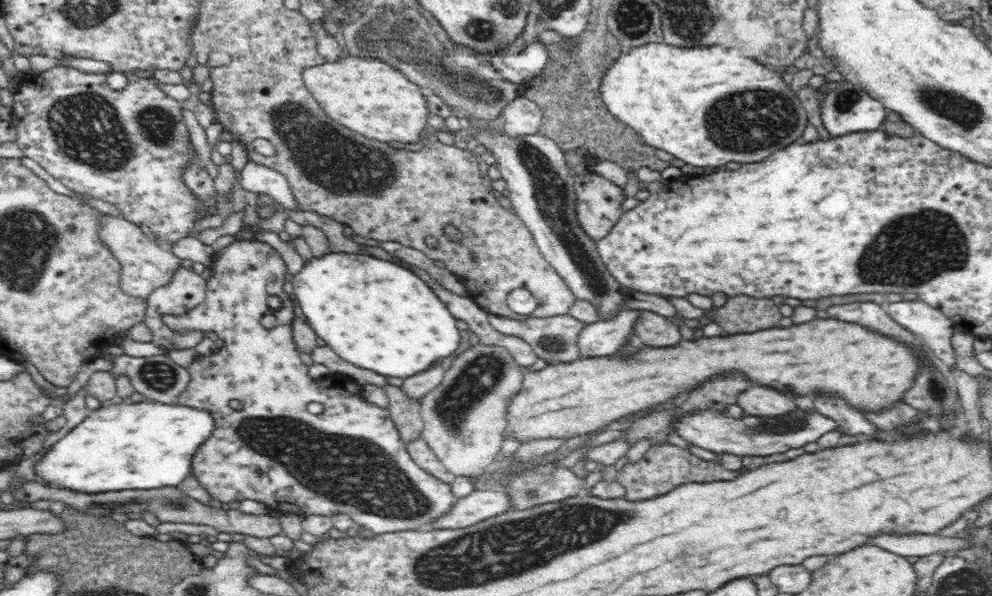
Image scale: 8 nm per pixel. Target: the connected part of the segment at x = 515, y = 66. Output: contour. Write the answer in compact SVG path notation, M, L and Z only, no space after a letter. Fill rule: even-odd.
M535 41L528 44L514 60L509 60L503 64L493 64L494 74L500 78L521 85L522 83L538 76L548 64L549 56L546 45Z

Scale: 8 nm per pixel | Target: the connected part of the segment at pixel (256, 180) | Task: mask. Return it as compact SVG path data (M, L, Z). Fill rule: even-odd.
M249 161L246 166L242 168L240 182L242 186L244 186L244 189L249 192L257 195L269 194L280 204L283 204L284 207L292 210L297 208L286 177L266 166L259 166Z

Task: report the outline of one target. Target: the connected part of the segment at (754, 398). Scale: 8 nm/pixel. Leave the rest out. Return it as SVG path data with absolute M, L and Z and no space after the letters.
M764 386L748 387L736 396L736 404L750 416L784 416L797 410L793 398Z

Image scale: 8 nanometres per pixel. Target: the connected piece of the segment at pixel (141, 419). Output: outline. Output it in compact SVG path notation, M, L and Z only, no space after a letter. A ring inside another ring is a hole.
M148 400L139 404L119 401L105 403L99 410L89 412L82 424L78 424L70 434L54 444L54 448L38 462L36 476L42 478L46 484L88 494L177 487L186 477L192 476L191 460L195 455L194 450L203 445L196 442L207 441L215 429L210 426L215 426L215 420L208 411L179 404L164 405L164 402Z

